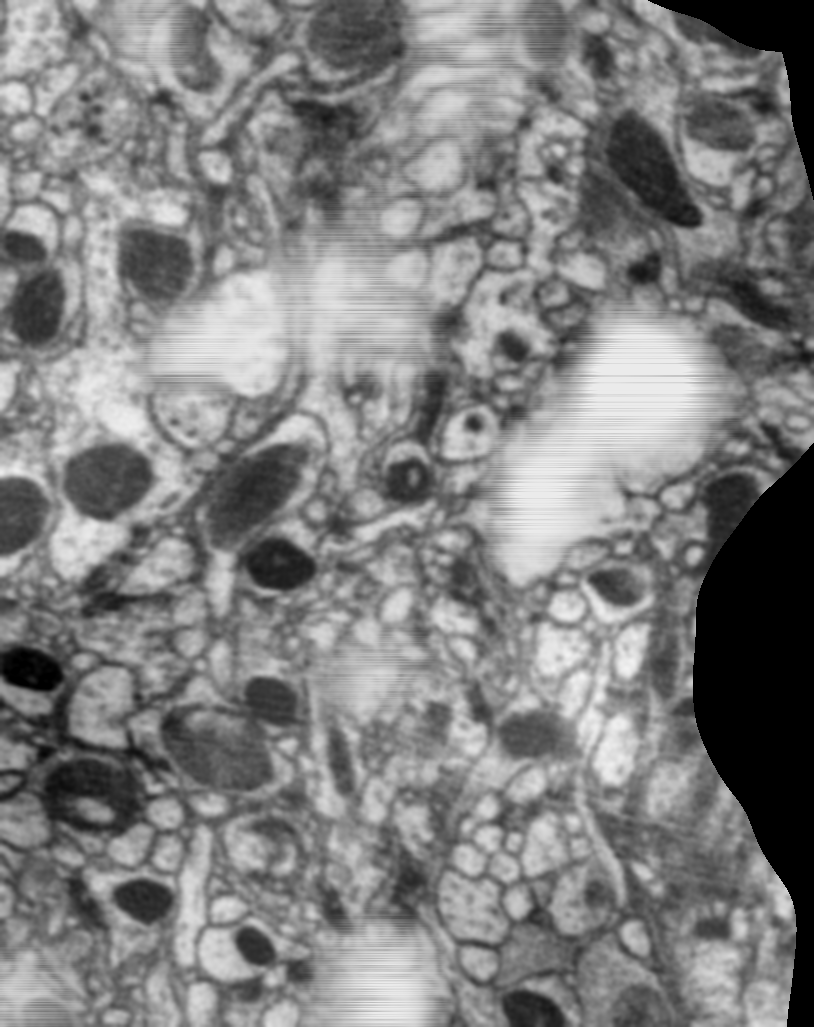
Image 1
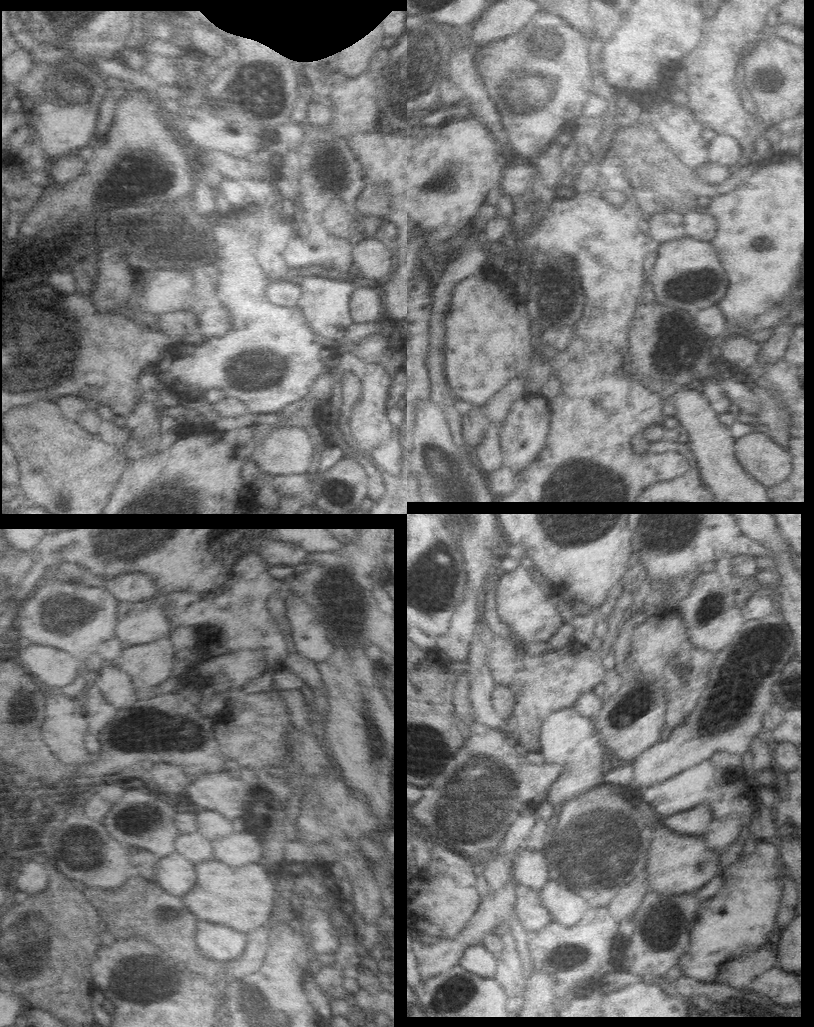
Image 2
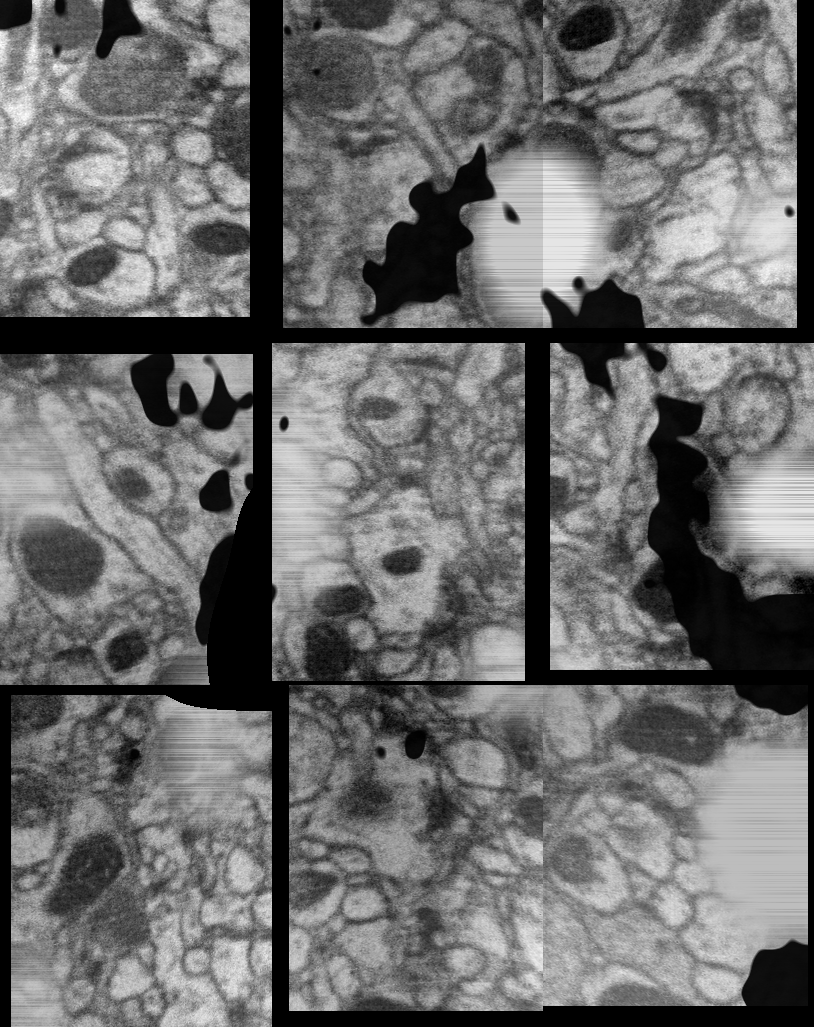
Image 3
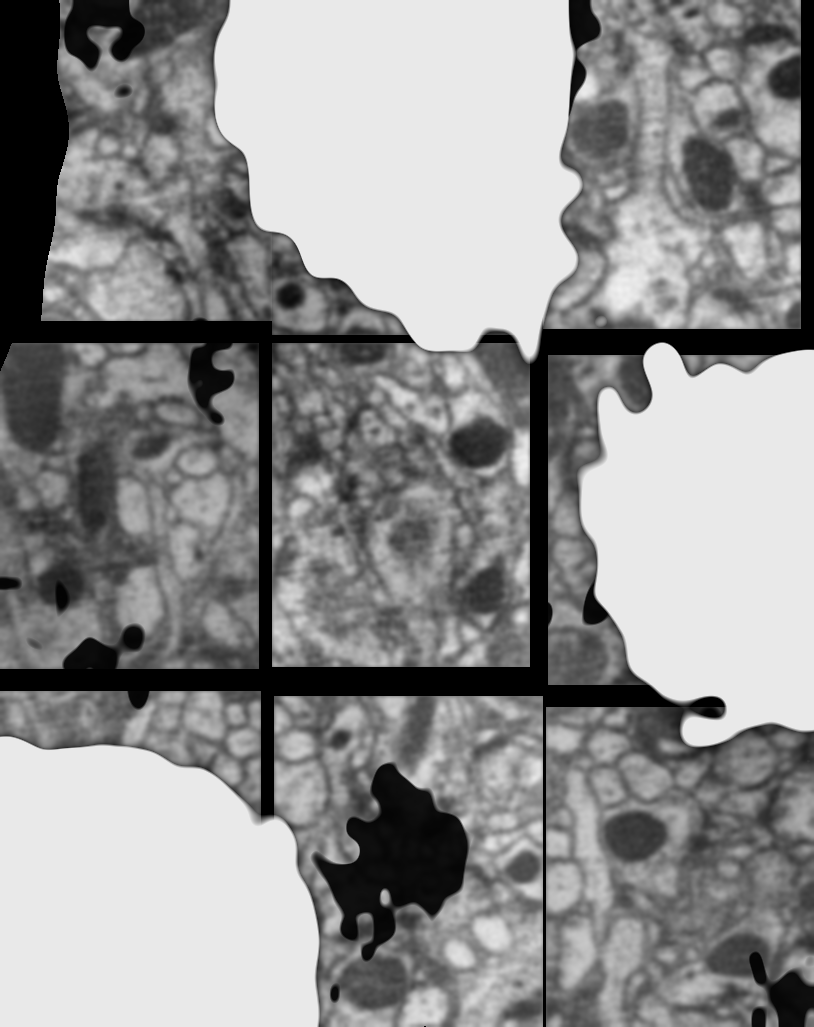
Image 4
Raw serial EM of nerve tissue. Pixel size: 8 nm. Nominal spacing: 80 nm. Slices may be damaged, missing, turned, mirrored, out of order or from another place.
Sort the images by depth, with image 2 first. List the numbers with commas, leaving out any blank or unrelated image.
2, 3, 1, 4

